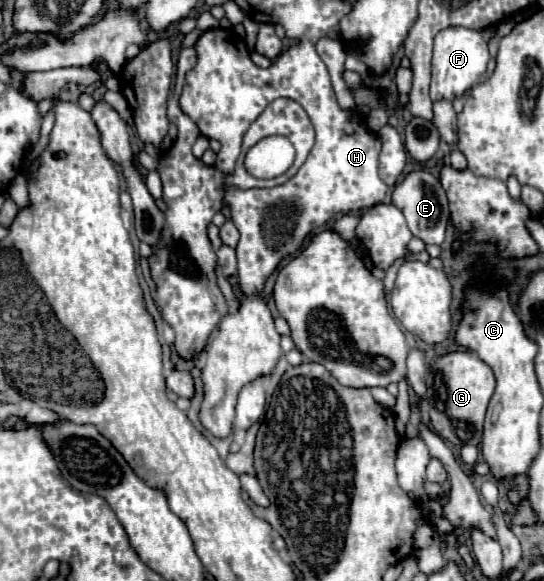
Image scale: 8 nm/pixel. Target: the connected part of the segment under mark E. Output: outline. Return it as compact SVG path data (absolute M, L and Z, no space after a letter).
M417 170L405 176L393 190L393 204L403 212L411 234L421 238L427 246L441 244L445 240L445 228L449 222L449 206L447 206L445 190L433 174L425 170Z

